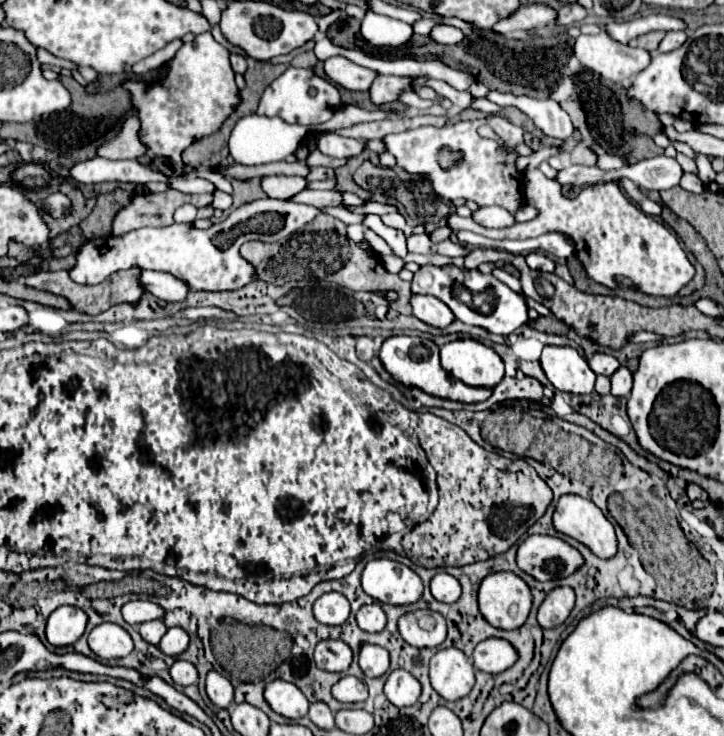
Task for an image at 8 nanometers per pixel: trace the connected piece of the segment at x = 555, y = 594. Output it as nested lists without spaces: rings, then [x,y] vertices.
[[[569,586],[553,588],[547,598],[543,600],[537,620],[541,628],[557,628],[561,626],[575,606],[575,592]]]

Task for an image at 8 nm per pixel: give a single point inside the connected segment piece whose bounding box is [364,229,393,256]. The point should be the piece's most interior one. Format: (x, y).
(376, 242)

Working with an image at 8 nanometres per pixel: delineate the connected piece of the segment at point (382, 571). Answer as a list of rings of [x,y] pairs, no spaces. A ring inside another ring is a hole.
[[[379,558],[371,560],[361,576],[363,590],[381,604],[415,604],[423,594],[421,578],[405,564]]]

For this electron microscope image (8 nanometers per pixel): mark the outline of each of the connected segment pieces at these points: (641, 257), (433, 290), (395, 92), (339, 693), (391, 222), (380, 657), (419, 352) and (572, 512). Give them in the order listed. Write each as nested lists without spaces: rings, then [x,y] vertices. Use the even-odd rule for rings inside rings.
[[[537,168],[533,172],[525,174],[525,200],[527,204],[535,206],[539,210],[539,216],[531,222],[515,224],[509,228],[499,228],[499,230],[489,230],[489,238],[535,238],[545,232],[563,232],[575,242],[575,252],[581,264],[585,266],[589,278],[595,282],[607,286],[607,288],[617,288],[619,282],[615,280],[617,276],[629,278],[641,292],[651,294],[651,296],[673,296],[685,286],[685,280],[691,280],[695,275],[695,268],[689,261],[679,240],[671,230],[667,230],[661,222],[657,222],[653,216],[647,216],[641,212],[635,204],[631,204],[617,182],[603,182],[603,184],[593,184],[583,188],[583,192],[577,198],[565,198],[561,196],[561,184],[555,180],[545,178],[545,174]]]
[[[421,266],[421,270],[411,280],[411,292],[431,294],[443,300],[445,304],[449,304],[457,320],[471,326],[481,326],[493,334],[507,336],[529,320],[527,306],[519,294],[515,294],[509,286],[499,282],[493,274],[481,274],[477,270],[467,272],[457,266]]]
[[[379,76],[371,84],[369,94],[371,94],[371,102],[381,106],[381,104],[387,104],[387,102],[399,100],[399,96],[405,90],[413,90],[413,92],[417,90],[413,86],[413,78],[409,78],[409,76]]]
[[[343,676],[335,686],[333,686],[333,698],[343,702],[343,704],[353,704],[353,702],[363,702],[367,698],[367,686],[363,680],[355,676]]]
[[[385,214],[382,216],[382,222],[391,228],[404,230],[407,227],[405,218],[401,214]]]
[[[365,644],[359,652],[359,666],[367,678],[383,676],[389,670],[389,652],[375,644]]]
[[[391,336],[383,342],[379,350],[379,358],[383,368],[401,384],[409,388],[419,388],[431,396],[457,400],[457,402],[483,402],[491,396],[489,388],[471,388],[453,376],[449,376],[439,362],[439,348],[433,340],[425,340],[419,336]]]
[[[575,494],[561,496],[553,514],[553,526],[561,534],[585,544],[599,558],[613,558],[617,554],[613,524],[587,498]]]

